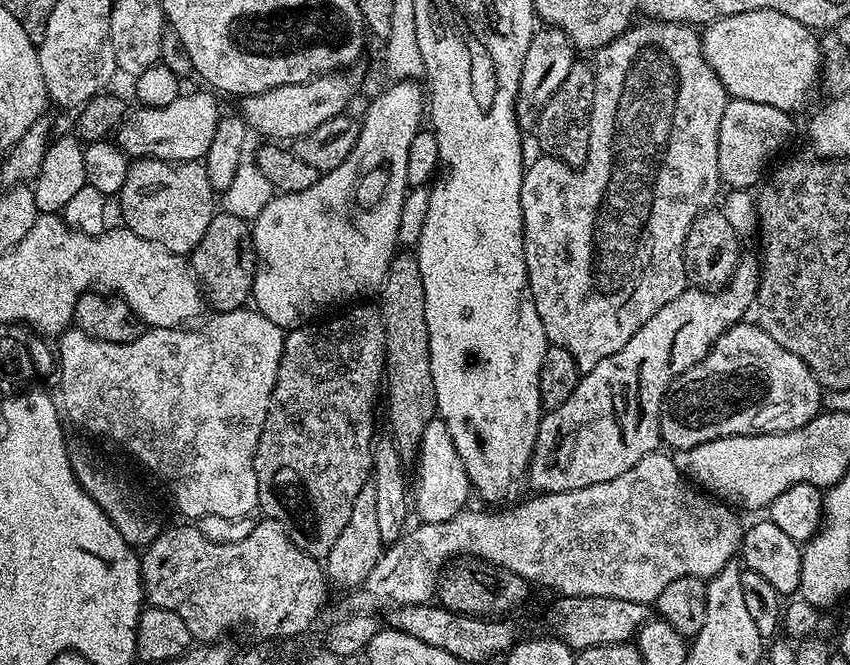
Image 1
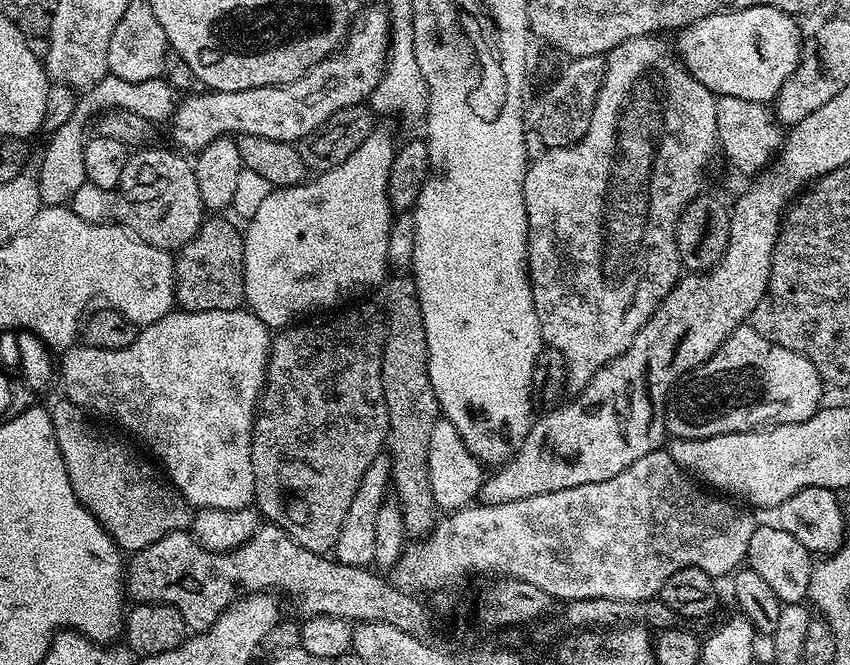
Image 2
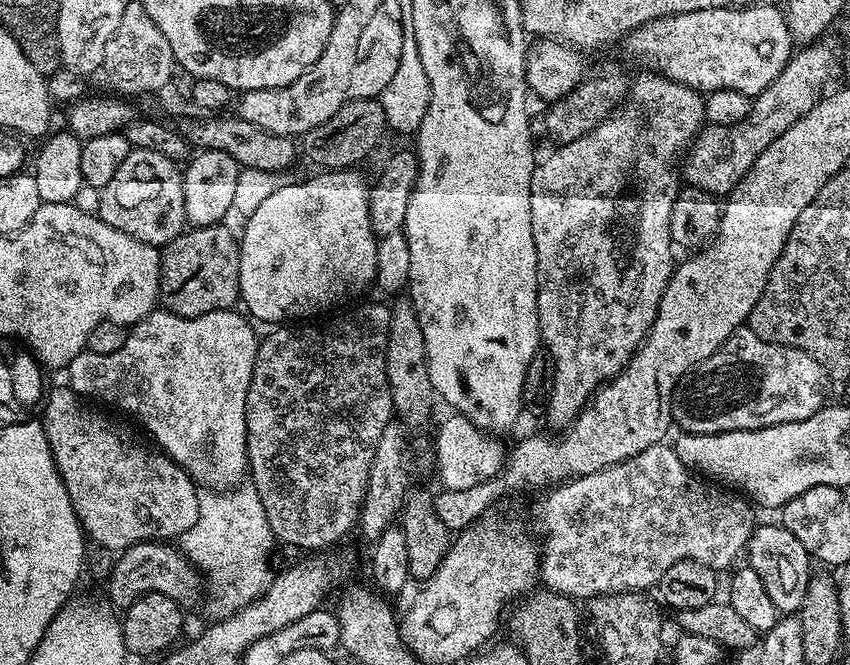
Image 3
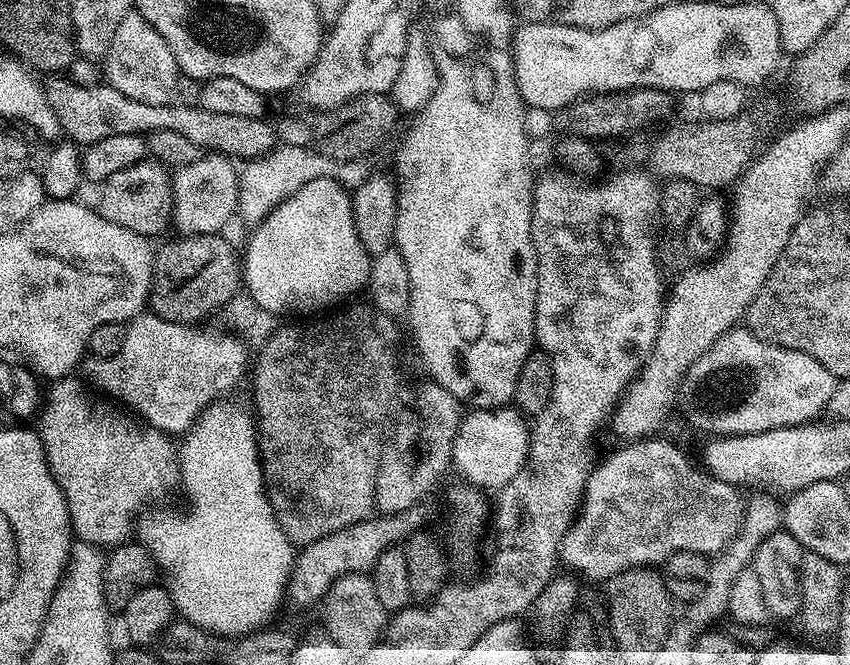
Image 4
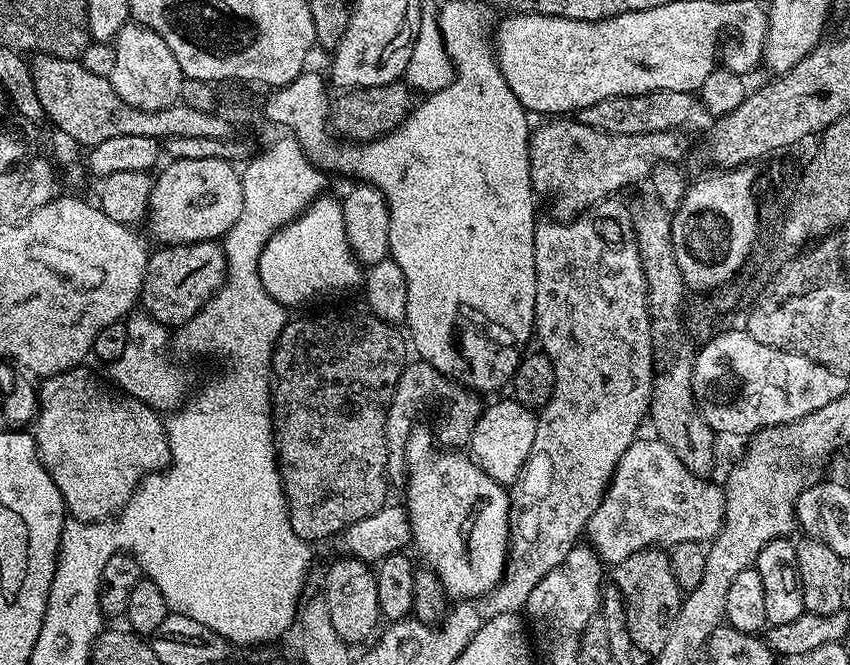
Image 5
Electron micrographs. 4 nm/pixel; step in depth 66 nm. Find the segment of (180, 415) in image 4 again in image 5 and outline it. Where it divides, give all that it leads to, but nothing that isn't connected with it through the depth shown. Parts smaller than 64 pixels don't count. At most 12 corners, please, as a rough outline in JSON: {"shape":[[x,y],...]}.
{"shape":[[127,317],[111,383],[157,410],[181,403],[169,329]]}

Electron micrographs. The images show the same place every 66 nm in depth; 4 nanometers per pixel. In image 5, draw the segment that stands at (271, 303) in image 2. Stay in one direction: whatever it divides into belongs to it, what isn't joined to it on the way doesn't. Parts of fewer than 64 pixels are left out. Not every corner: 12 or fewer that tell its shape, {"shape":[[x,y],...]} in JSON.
{"shape":[[321,194],[257,262],[295,310],[361,283],[341,201]]}

